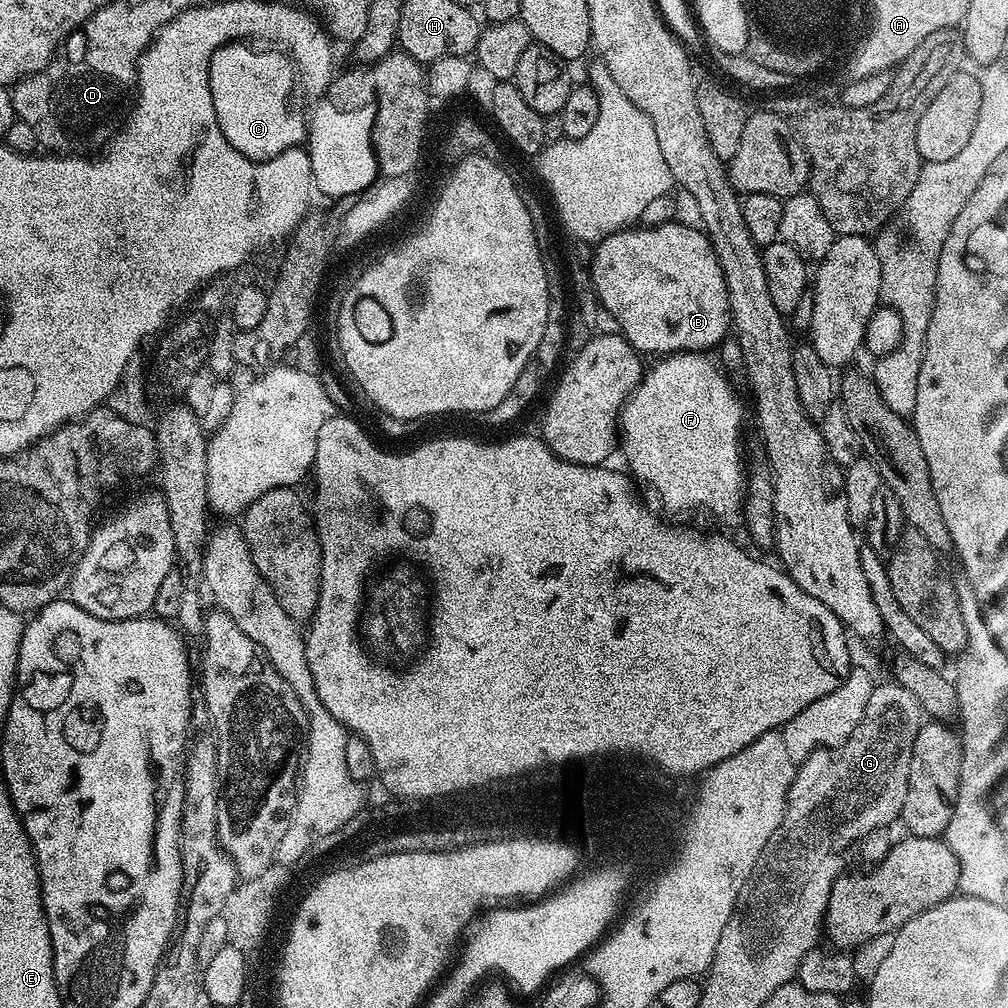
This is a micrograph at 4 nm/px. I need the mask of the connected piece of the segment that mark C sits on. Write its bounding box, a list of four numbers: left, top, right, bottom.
[208,42,306,162]

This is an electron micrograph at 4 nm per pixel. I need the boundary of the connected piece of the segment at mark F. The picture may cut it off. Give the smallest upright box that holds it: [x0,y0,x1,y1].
[618,352,746,524]

